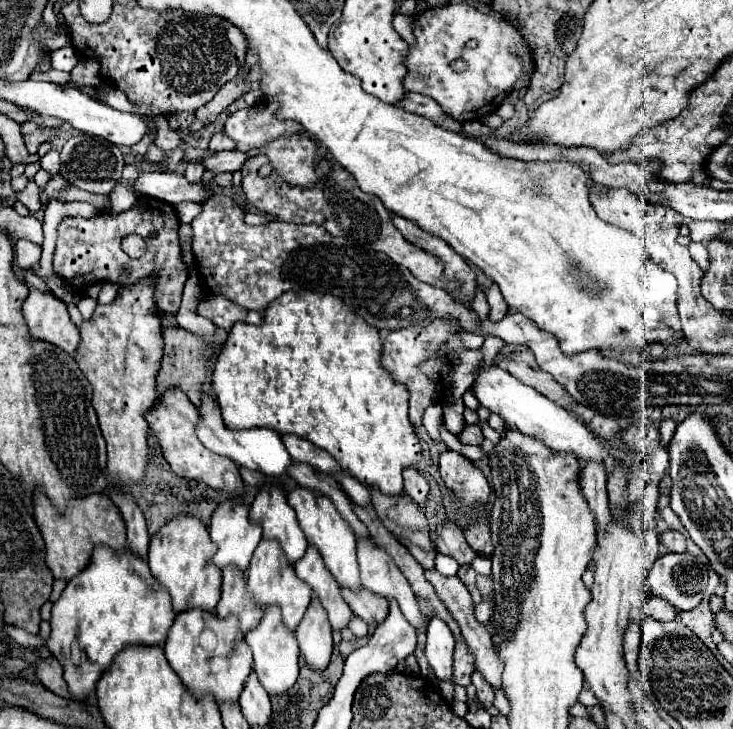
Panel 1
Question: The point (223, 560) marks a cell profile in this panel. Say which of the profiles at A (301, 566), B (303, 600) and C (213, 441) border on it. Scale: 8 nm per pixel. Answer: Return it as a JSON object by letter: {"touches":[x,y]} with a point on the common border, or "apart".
{"A":"apart","B":{"touches":[253,553]},"C":"apart"}

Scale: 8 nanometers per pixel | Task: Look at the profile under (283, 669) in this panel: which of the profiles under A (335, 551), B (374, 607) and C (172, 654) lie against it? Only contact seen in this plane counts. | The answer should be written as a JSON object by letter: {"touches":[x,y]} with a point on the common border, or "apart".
{"A":"apart","B":"apart","C":{"touches":[250,649]}}

